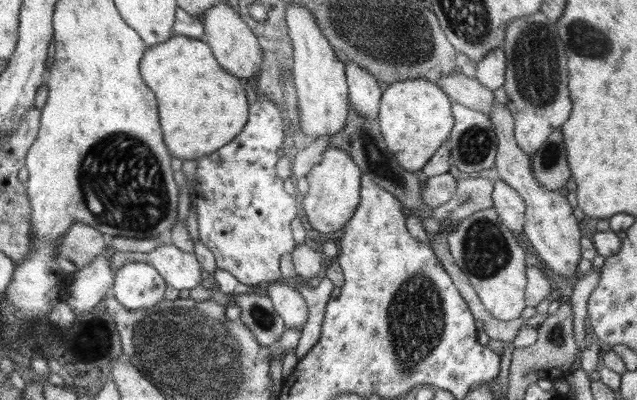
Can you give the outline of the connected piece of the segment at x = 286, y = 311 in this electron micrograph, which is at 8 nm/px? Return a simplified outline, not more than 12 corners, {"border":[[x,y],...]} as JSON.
{"border":[[275,281],[267,296],[286,329],[302,330],[308,308],[298,290]]}

